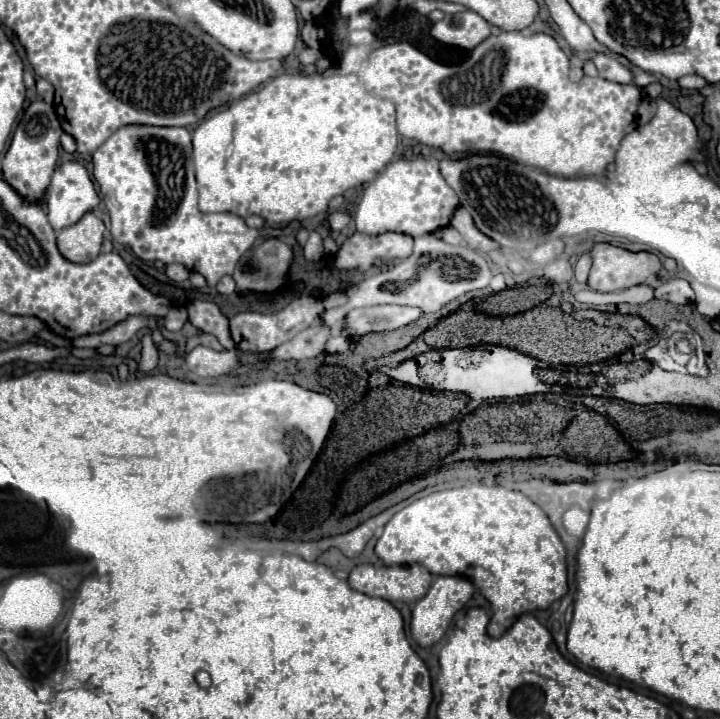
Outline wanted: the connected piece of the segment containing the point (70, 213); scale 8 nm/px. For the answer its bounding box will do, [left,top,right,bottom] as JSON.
[48,161,100,231]

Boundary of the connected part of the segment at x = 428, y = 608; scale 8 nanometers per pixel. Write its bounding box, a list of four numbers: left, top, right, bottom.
[410,577,474,647]

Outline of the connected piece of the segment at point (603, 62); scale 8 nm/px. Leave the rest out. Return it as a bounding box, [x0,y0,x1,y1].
[592,53,634,83]

